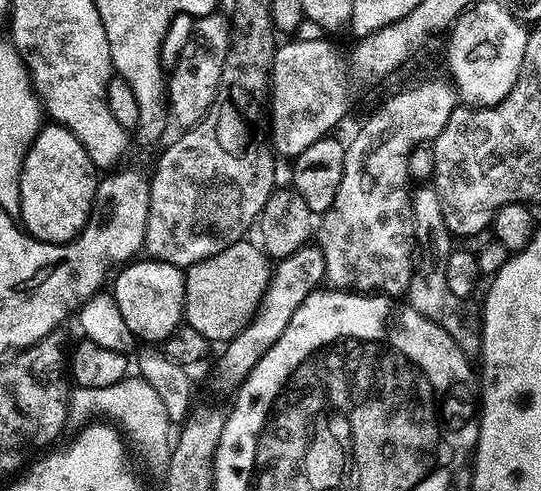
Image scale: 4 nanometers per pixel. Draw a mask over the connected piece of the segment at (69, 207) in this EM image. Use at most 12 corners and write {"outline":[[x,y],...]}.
{"outline":[[44,125],[23,157],[22,229],[73,241],[101,184],[73,132]]}

